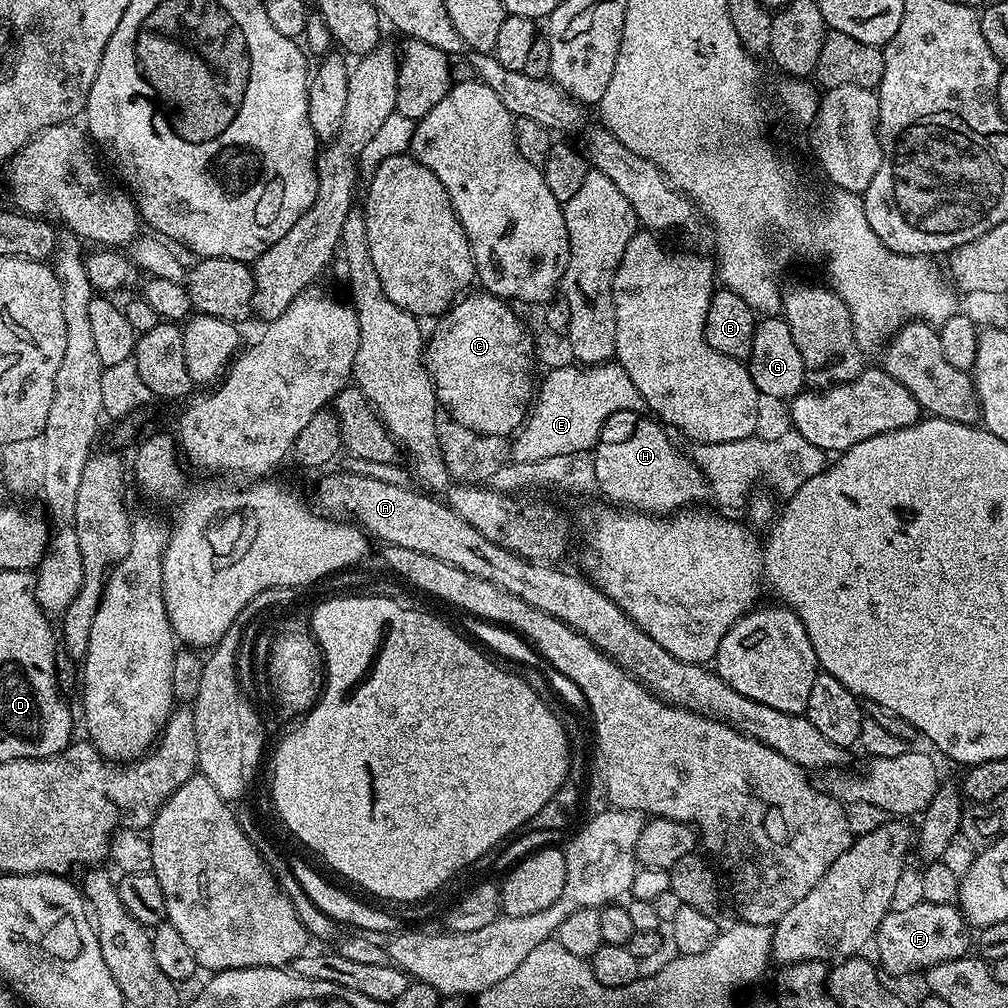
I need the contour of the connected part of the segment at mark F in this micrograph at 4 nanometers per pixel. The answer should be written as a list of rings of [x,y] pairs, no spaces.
[[[924,899],[918,904],[908,904],[905,908],[893,907],[886,918],[882,918],[874,937],[875,959],[879,967],[892,976],[908,976],[911,972],[920,971],[923,973],[935,964],[959,960],[967,955],[973,944],[970,925],[955,903],[935,904]]]

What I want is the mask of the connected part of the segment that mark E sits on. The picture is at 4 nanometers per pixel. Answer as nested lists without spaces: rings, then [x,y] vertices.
[[[619,362],[587,366],[571,363],[561,368],[547,369],[543,375],[544,381],[541,384],[539,381],[530,415],[519,433],[520,444],[513,443],[510,448],[510,460],[514,463],[542,462],[558,454],[595,449],[601,439],[600,431],[611,416],[619,412],[645,411],[638,386],[630,382],[630,374],[626,374]]]

